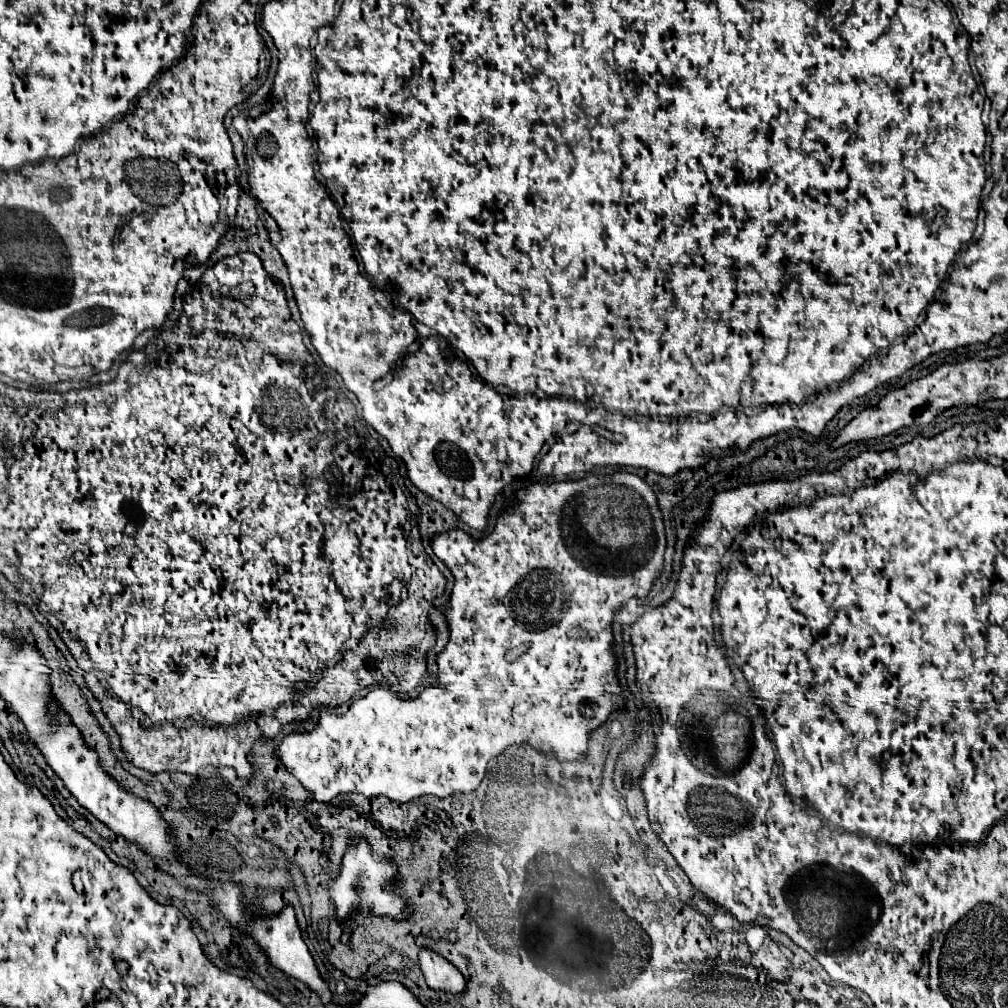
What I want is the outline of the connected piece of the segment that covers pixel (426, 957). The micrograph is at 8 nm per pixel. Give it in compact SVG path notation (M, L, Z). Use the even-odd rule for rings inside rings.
M420 952L420 970L426 978L428 988L436 992L462 994L466 988L466 980L462 978L462 974L448 960L442 960L442 956L436 952Z

